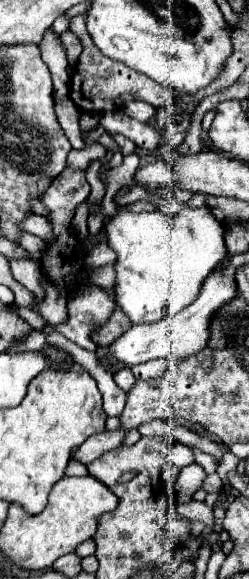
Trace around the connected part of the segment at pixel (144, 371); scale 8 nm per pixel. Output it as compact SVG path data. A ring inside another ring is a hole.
M148 360L148 362L132 366L130 370L136 376L136 380L148 380L152 376L160 376L160 372L164 372L164 368L168 368L168 364L170 362L166 362L166 360Z

